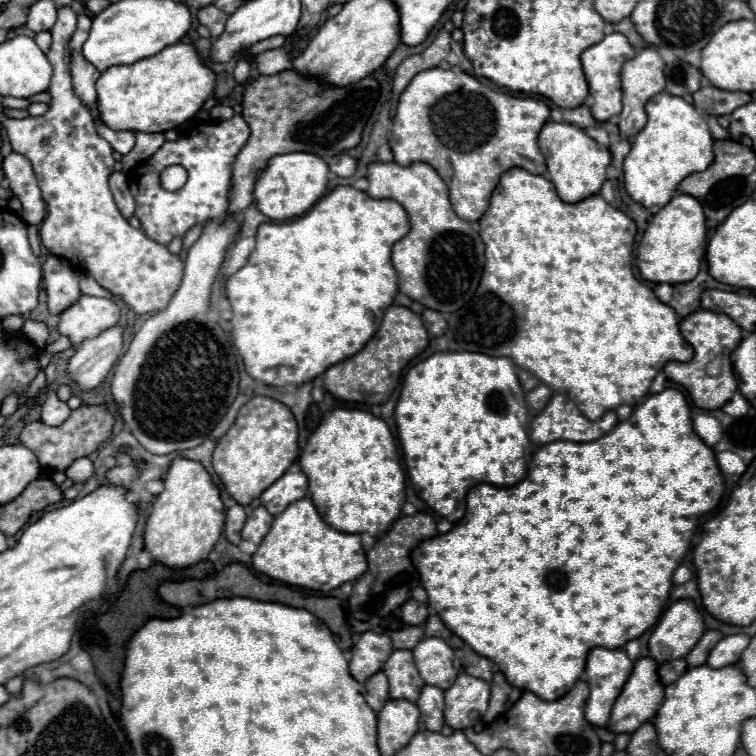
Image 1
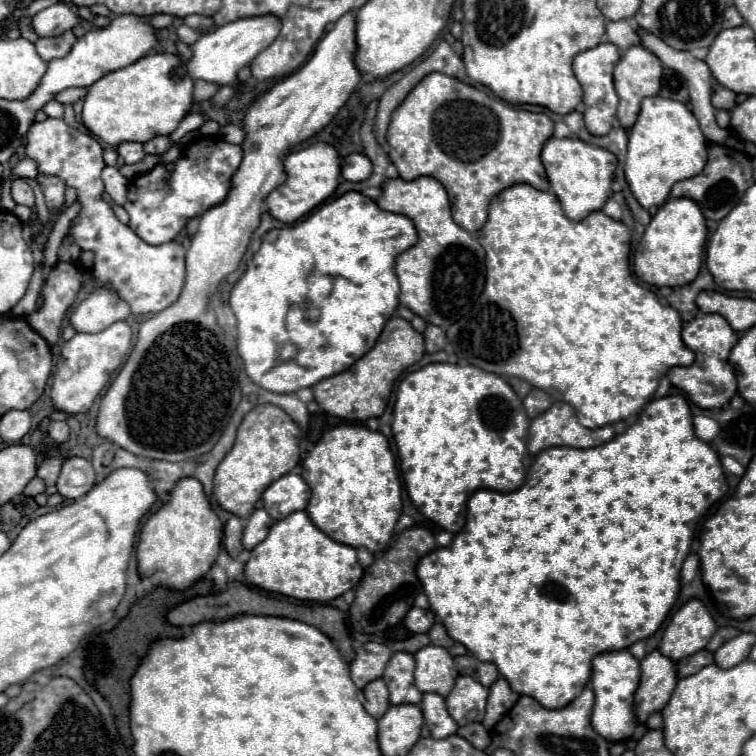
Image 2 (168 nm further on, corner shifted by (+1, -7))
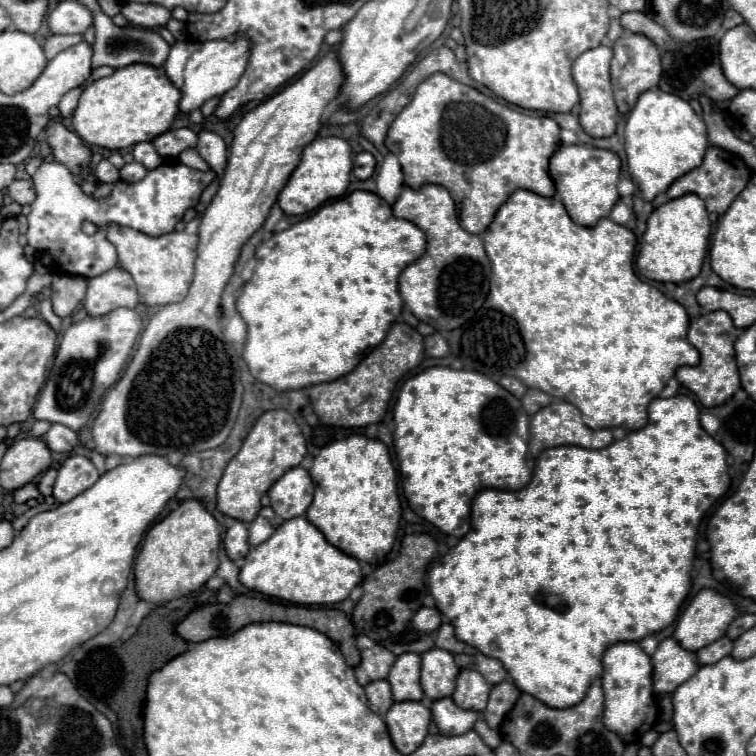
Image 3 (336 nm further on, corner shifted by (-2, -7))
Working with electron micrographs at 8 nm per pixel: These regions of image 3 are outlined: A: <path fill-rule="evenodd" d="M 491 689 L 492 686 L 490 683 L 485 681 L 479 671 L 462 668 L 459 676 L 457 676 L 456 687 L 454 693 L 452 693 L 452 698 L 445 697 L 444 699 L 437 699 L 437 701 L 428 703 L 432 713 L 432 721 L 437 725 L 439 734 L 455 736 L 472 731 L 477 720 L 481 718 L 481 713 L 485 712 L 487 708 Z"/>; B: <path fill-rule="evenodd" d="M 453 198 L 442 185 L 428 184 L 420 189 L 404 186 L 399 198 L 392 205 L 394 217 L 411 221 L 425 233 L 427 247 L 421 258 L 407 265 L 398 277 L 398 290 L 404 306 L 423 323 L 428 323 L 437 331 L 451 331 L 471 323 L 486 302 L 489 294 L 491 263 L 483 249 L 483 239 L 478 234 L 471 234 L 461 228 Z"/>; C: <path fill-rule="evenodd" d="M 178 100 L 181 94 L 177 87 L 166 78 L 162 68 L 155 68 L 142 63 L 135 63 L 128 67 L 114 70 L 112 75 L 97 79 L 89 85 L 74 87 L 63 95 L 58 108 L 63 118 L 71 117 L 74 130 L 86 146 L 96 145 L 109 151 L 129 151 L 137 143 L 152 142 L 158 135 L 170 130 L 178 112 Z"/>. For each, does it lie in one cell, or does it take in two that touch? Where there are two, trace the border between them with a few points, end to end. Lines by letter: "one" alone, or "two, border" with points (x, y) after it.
A: two, border (452, 697), (452, 700), (462, 708), (476, 710), (480, 713)
B: one
C: two, border (84, 86), (77, 101), (70, 116)

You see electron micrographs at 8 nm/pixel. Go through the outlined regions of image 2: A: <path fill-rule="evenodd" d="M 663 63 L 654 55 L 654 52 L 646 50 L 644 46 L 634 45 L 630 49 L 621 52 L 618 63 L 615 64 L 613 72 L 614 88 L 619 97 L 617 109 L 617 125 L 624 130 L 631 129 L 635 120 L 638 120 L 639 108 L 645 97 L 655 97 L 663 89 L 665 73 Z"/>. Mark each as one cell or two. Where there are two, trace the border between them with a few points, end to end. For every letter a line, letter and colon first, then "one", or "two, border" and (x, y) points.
A: one

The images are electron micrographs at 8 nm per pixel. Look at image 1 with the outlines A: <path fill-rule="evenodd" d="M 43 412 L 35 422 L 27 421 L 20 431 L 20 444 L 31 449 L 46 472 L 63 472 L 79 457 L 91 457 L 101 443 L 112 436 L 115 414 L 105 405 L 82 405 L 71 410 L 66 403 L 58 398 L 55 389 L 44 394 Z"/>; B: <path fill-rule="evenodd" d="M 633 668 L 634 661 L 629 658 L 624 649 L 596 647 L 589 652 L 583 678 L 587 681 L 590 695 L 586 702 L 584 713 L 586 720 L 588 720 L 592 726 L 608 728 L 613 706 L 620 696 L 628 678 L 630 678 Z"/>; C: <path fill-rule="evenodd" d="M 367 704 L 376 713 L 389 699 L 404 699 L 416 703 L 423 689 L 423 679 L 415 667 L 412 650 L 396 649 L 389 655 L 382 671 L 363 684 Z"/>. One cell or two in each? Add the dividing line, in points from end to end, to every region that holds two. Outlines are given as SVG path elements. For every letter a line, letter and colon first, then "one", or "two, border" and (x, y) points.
A: two, border (71, 410), (70, 414), (56, 426), (46, 425), (38, 419)
B: one
C: two, border (382, 670), (388, 682), (388, 696), (390, 698)

